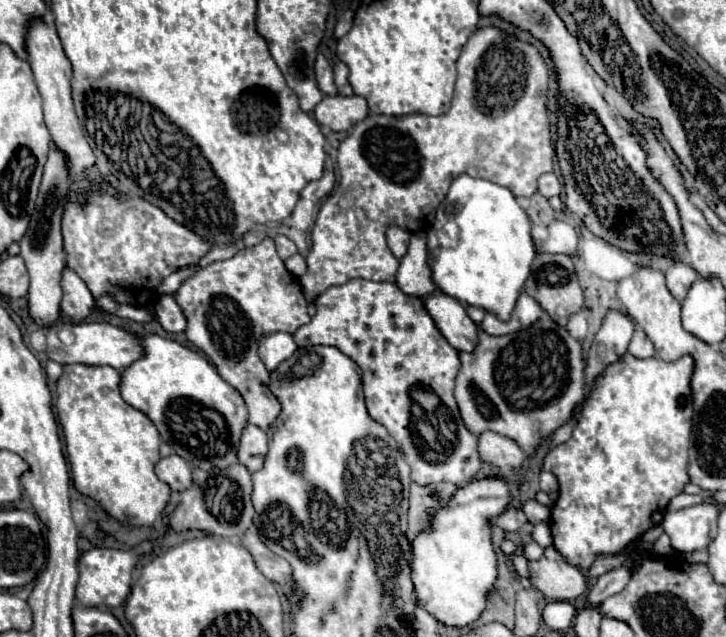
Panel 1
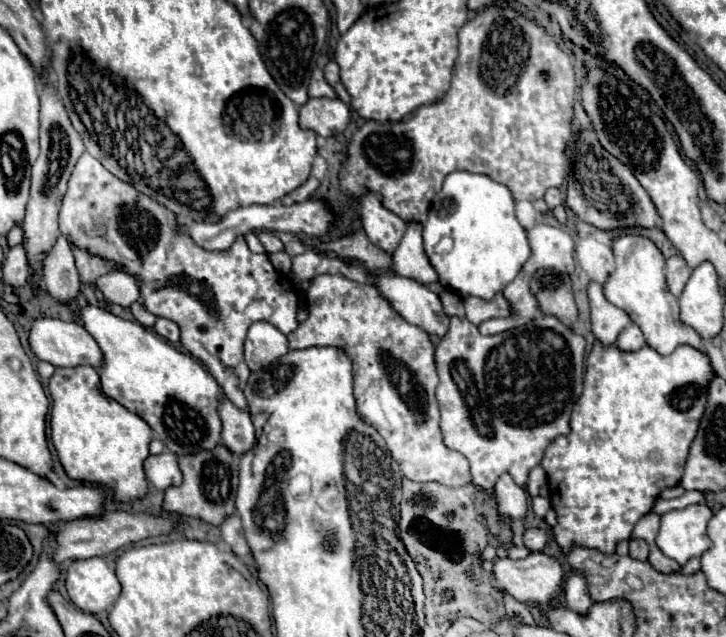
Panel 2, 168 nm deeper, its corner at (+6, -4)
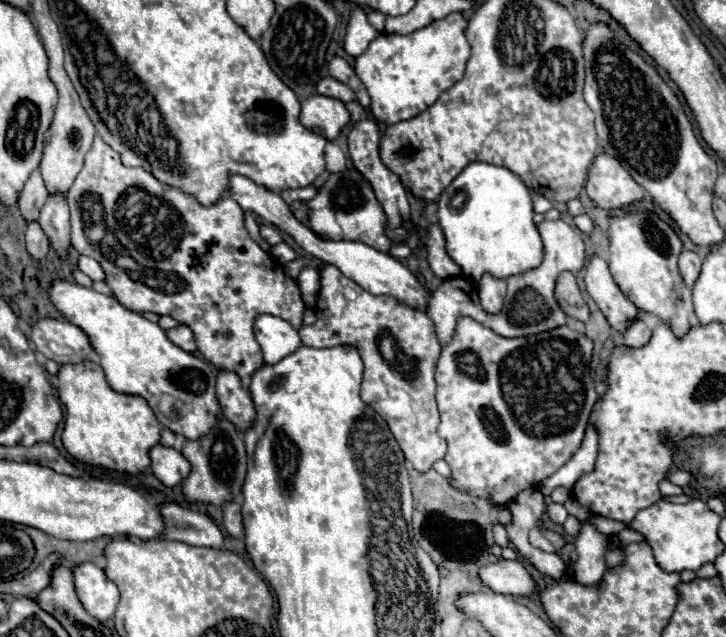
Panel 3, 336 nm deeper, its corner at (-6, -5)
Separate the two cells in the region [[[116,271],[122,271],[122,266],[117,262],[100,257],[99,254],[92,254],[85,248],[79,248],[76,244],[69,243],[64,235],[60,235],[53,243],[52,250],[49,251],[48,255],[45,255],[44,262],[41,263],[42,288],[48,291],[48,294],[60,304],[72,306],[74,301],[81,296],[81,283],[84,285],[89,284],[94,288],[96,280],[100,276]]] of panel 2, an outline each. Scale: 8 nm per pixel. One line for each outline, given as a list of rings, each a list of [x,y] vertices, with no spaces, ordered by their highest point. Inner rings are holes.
[[[64,235],[58,236],[52,250],[41,263],[41,273],[42,288],[60,304],[72,306],[81,296],[81,281],[70,245]]]
[[[71,243],[70,249],[72,250],[72,255],[74,255],[80,281],[84,285],[89,284],[94,288],[96,280],[100,276],[122,271],[122,266],[117,262],[113,262],[109,258],[100,257],[99,254],[92,254],[85,248],[79,248],[76,244]]]

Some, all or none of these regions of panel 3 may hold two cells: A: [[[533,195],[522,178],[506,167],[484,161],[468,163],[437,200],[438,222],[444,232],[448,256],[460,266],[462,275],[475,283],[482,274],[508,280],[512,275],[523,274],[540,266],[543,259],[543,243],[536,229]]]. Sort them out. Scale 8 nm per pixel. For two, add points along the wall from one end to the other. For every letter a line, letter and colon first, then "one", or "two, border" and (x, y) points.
A: one

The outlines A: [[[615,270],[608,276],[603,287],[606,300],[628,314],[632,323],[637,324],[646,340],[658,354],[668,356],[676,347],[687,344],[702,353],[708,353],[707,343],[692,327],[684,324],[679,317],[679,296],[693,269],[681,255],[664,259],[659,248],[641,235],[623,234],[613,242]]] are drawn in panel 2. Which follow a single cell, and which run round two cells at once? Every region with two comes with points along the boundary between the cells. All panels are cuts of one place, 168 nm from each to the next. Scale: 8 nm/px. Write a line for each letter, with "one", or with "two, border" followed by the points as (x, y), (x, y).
A: two, border (665, 260), (664, 276), (666, 285), (668, 290), (677, 299)

